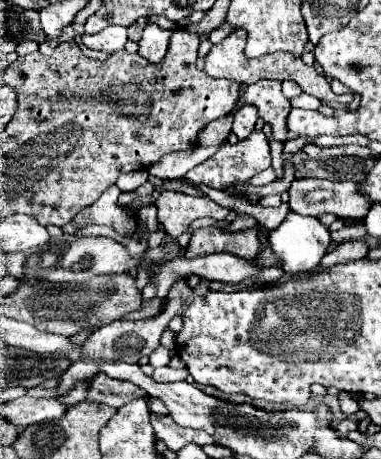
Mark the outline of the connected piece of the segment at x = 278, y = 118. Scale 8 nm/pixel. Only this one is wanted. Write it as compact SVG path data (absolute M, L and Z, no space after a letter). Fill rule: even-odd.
M265 79L265 81L257 81L257 83L249 85L249 87L245 89L245 93L241 95L239 103L241 104L234 110L234 113L237 112L242 105L245 105L245 103L247 103L247 105L255 105L257 111L259 111L259 117L271 127L275 139L287 141L287 115L289 115L289 111L291 111L291 105L289 105L287 97L283 95L279 81L267 81L267 79Z

